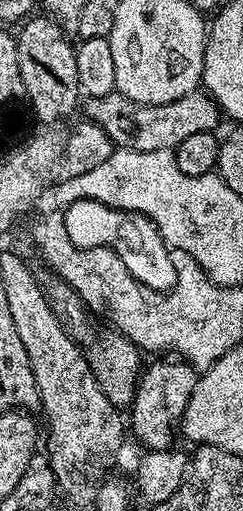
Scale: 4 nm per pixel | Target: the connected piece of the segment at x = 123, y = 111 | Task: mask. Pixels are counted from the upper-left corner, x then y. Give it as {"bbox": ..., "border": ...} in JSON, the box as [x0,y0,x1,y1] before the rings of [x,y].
{"bbox":[85,91,222,152],"border":[[[115,91],[99,98],[90,98],[85,106],[85,117],[101,127],[115,147],[139,152],[162,149],[173,151],[183,140],[190,138],[190,134],[219,129],[220,118],[222,120],[220,108],[208,94],[183,96],[168,103],[138,104]]]}

